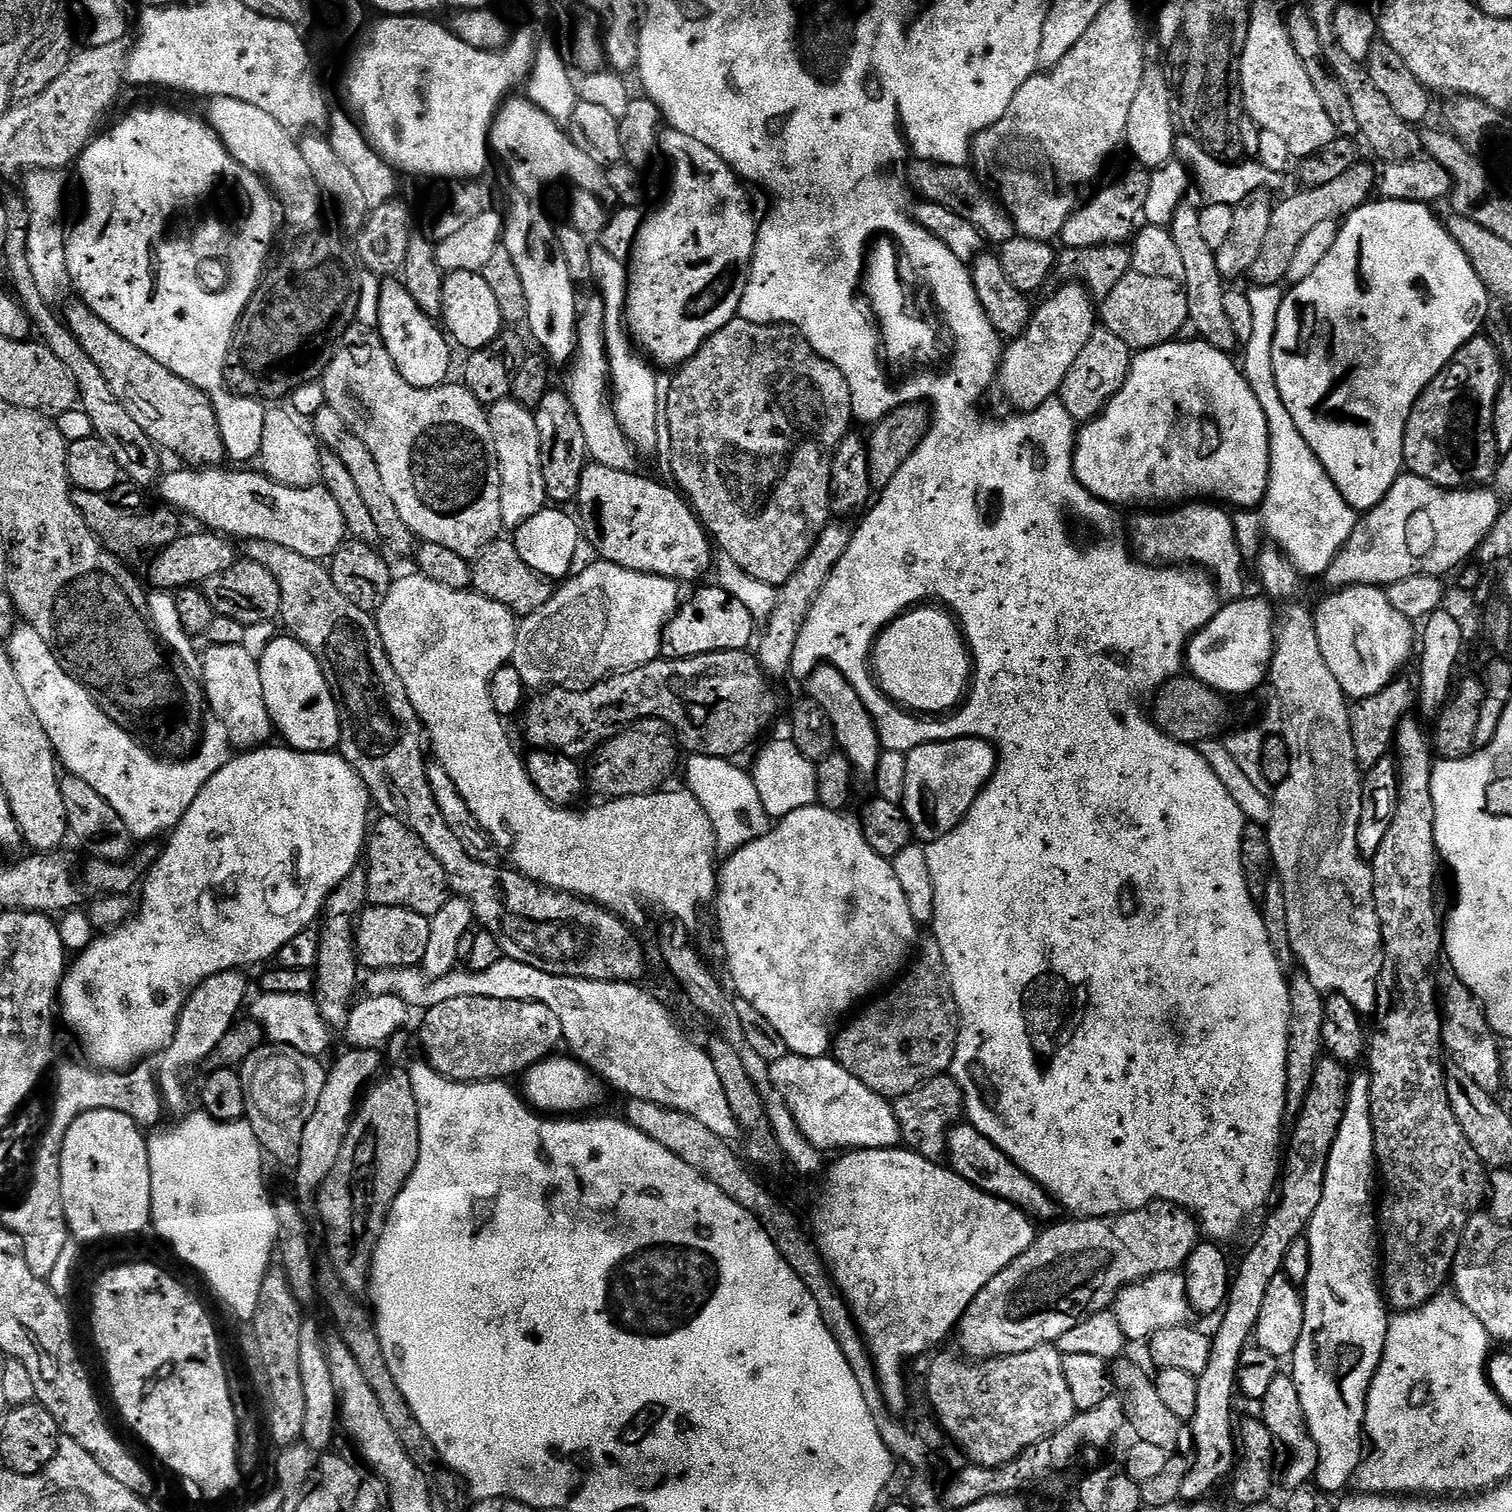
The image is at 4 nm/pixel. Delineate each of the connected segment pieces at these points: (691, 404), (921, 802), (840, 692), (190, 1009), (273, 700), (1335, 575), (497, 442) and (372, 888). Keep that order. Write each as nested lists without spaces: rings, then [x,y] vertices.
[[[739,318],[731,320],[726,326],[722,326],[722,330],[718,330],[711,338],[700,347],[698,354],[694,354],[687,362],[680,365],[676,376],[672,380],[672,385],[666,388],[666,399],[662,404],[662,416],[666,421],[666,440],[668,440],[672,446],[672,476],[675,487],[679,489],[681,493],[686,497],[689,504],[692,505],[692,511],[696,513],[700,518],[700,523],[704,525],[705,532],[714,541],[715,547],[720,548],[749,576],[752,580],[757,580],[760,584],[773,584],[773,586],[779,586],[787,582],[793,574],[798,570],[798,566],[802,566],[802,562],[810,554],[810,550],[814,546],[814,542],[822,534],[822,530],[828,527],[830,523],[830,517],[832,516],[832,507],[830,506],[830,470],[832,469],[832,459],[834,454],[838,450],[838,446],[842,442],[842,438],[849,435],[851,424],[854,424],[854,417],[852,415],[852,399],[850,398],[850,386],[846,382],[846,378],[842,374],[842,370],[838,370],[838,366],[834,366],[830,362],[826,362],[826,358],[822,358],[814,349],[810,346],[810,342],[806,342],[806,338],[800,332],[797,332],[795,328],[789,328],[786,324],[755,324],[749,320],[741,320]]]
[[[957,736],[935,740],[932,744],[917,744],[906,752],[906,790],[902,807],[906,818],[912,824],[915,839],[931,842],[950,834],[966,818],[970,806],[982,794],[982,790],[992,780],[998,767],[998,753],[987,740],[978,740],[974,736]]]
[[[822,664],[810,673],[806,687],[808,687],[807,699],[818,702],[818,706],[826,710],[826,718],[830,718],[830,726],[834,730],[836,748],[850,761],[853,773],[857,777],[875,777],[882,745],[876,723],[872,721],[870,710],[866,710],[862,698],[858,698],[858,690],[854,690],[854,686],[846,682],[842,673],[831,664]]]
[[[233,970],[231,972],[220,972],[208,980],[202,981],[193,990],[188,1001],[184,1003],[184,1008],[180,1012],[180,1017],[176,1023],[176,1033],[174,1038],[164,1049],[159,1057],[158,1083],[160,1085],[160,1095],[174,1111],[183,1113],[184,1108],[184,1072],[191,1068],[203,1065],[211,1056],[212,1051],[226,1038],[226,1034],[237,1023],[240,1007],[249,999],[248,980],[243,971]]]
[[[277,634],[258,658],[262,694],[272,727],[287,747],[298,752],[336,752],[340,747],[340,715],[330,686],[310,650],[291,634]]]
[[[1401,474],[1394,486],[1390,486],[1386,498],[1382,498],[1382,502],[1378,502],[1378,506],[1370,509],[1362,522],[1357,523],[1351,538],[1334,558],[1332,565],[1324,571],[1323,583],[1328,583],[1329,589],[1339,590],[1352,588],[1356,584],[1387,586],[1415,576],[1443,577],[1444,572],[1454,571],[1471,552],[1475,553],[1486,541],[1496,519],[1500,517],[1500,503],[1501,497],[1488,486],[1453,490],[1434,486],[1424,478]]]
[[[511,398],[500,400],[487,409],[490,438],[494,442],[496,461],[502,478],[502,522],[504,528],[515,530],[546,508],[548,495],[542,482],[538,462],[538,426],[533,411]]]
[[[381,815],[380,821],[373,823],[370,835],[366,841],[366,871],[368,873],[368,904],[386,907],[404,907],[410,911],[416,911],[422,916],[432,917],[446,906],[450,899],[450,889],[446,870],[442,870],[442,862],[426,850],[426,846],[418,838],[418,834],[411,832],[401,820],[395,820],[392,816]]]

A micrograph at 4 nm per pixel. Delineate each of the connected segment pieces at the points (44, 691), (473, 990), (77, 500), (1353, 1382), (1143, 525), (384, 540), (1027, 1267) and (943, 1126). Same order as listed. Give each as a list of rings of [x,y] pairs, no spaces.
[[[14,627],[6,643],[22,694],[26,694],[30,710],[34,710],[34,718],[42,722],[42,730],[46,730],[63,771],[88,782],[102,794],[118,810],[118,818],[126,822],[137,841],[148,842],[151,836],[171,833],[190,810],[194,798],[198,798],[202,786],[232,759],[234,749],[228,728],[215,718],[205,719],[200,745],[191,756],[169,762],[153,754],[96,705],[91,694],[63,668],[52,647],[32,627]]]
[[[501,958],[498,962],[494,962],[494,966],[490,966],[490,970],[482,970],[481,972],[470,972],[467,970],[453,970],[447,972],[445,976],[438,976],[432,979],[425,976],[419,967],[415,968],[400,968],[400,969],[382,969],[380,971],[373,971],[366,980],[367,995],[370,996],[397,996],[402,998],[402,1002],[406,1002],[409,1009],[427,1010],[438,1006],[442,1002],[450,1002],[450,998],[502,998],[510,1002],[534,1002],[546,1006],[550,1010],[554,1010],[554,1014],[558,1014],[558,1022],[562,1022],[562,1034],[564,1035],[563,1043],[568,1044],[567,1051],[571,1053],[575,1059],[579,1060],[581,1064],[585,1064],[591,1072],[595,1072],[597,1077],[605,1085],[608,1084],[612,1088],[617,1088],[620,1092],[629,1092],[627,1095],[633,1100],[645,1100],[646,1102],[654,1102],[663,1108],[673,1108],[682,1114],[690,1114],[690,1118],[698,1118],[698,1122],[702,1122],[702,1126],[706,1126],[706,1130],[714,1130],[714,1134],[718,1134],[723,1140],[732,1142],[735,1141],[735,1136],[741,1135],[742,1129],[740,1123],[734,1118],[734,1114],[730,1110],[730,1106],[726,1100],[726,1090],[722,1090],[722,1082],[718,1078],[718,1070],[714,1070],[714,1062],[710,1062],[707,1051],[703,1047],[700,1048],[683,1032],[682,1029],[676,1025],[674,1017],[668,1013],[668,1008],[660,1000],[655,1000],[646,989],[640,988],[639,983],[629,982],[626,984],[619,984],[613,980],[583,980],[582,978],[570,978],[569,976],[559,976],[558,974],[546,974],[546,970],[534,970],[534,966],[526,966],[526,962],[518,962],[517,960],[510,960]]]
[[[117,486],[110,492],[76,490],[73,491],[72,501],[82,514],[86,526],[90,526],[90,530],[100,539],[104,549],[118,557],[129,558],[128,556],[136,556],[139,552],[155,554],[170,546],[170,542],[182,535],[181,517],[176,509],[155,499],[147,500],[143,494],[143,491],[132,486]]]
[[[1367,1071],[1351,1077],[1348,1085],[1348,1101],[1342,1114],[1342,1126],[1334,1138],[1330,1158],[1326,1162],[1326,1182],[1322,1186],[1322,1202],[1314,1210],[1314,1218],[1308,1223],[1306,1237],[1310,1250],[1309,1276],[1302,1285],[1304,1297],[1304,1321],[1302,1338],[1292,1351],[1290,1375],[1298,1386],[1302,1398],[1302,1410],[1310,1434],[1318,1446],[1318,1470],[1314,1477],[1316,1487],[1329,1494],[1343,1493],[1347,1484],[1353,1483],[1358,1466],[1366,1456],[1364,1415],[1368,1391],[1374,1374],[1382,1362],[1382,1354],[1388,1337],[1389,1309],[1386,1296],[1378,1279],[1378,1261],[1382,1256],[1382,1244],[1378,1239],[1378,1204],[1372,1201],[1372,1187],[1378,1184],[1378,1161],[1374,1126],[1370,1114],[1370,1082]]]
[[[1189,502],[1159,514],[1137,515],[1140,517],[1132,528],[1131,547],[1143,563],[1153,566],[1195,566],[1210,574],[1221,597],[1243,597],[1244,560],[1240,557],[1242,549],[1236,542],[1233,517],[1228,517],[1223,511],[1227,512],[1212,502]]]
[[[327,406],[318,410],[316,416],[311,417],[310,428],[317,441],[345,463],[346,470],[354,478],[354,486],[358,486],[366,507],[370,509],[374,526],[378,526],[379,543],[385,544],[396,556],[411,557],[414,552],[412,531],[406,526],[406,522],[402,522],[402,518],[398,518],[398,510],[394,510],[394,502],[390,502],[390,494],[386,494],[386,486],[382,486],[382,476],[378,474],[378,466],[370,450],[366,450],[362,440],[348,429],[346,422],[342,422],[342,417],[334,414],[334,410]]]
[[[1156,1200],[1133,1212],[1117,1216],[1064,1218],[1039,1233],[1036,1241],[1010,1266],[1006,1266],[970,1302],[958,1325],[963,1355],[973,1361],[991,1360],[994,1356],[1022,1354],[1043,1344],[1055,1345],[1066,1330],[1074,1330],[1078,1322],[1096,1312],[1113,1307],[1116,1296],[1128,1284],[1136,1284],[1147,1276],[1183,1269],[1195,1250],[1198,1220],[1186,1208],[1165,1200]]]
[[[951,1075],[936,1076],[910,1094],[895,1097],[894,1109],[903,1143],[927,1160],[943,1161],[948,1151],[948,1133],[961,1123],[965,1115],[964,1095]]]

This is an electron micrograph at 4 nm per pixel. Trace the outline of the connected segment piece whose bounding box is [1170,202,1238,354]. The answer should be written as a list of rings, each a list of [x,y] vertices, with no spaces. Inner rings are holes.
[[[1182,202],[1174,214],[1170,231],[1174,238],[1174,246],[1178,246],[1186,270],[1182,287],[1188,296],[1188,319],[1191,327],[1193,329],[1196,327],[1195,335],[1218,350],[1229,354],[1235,353],[1238,341],[1233,327],[1230,326],[1230,320],[1226,318],[1226,302],[1224,301],[1226,281],[1218,270],[1214,249],[1206,246],[1206,241],[1202,238],[1199,211],[1195,207],[1192,209],[1188,202]]]

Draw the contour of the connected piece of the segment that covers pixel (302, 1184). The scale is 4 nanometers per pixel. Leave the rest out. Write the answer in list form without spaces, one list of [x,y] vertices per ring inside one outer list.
[[[375,1048],[344,1050],[344,1053],[333,1062],[332,1068],[330,1064],[327,1069],[328,1077],[326,1086],[322,1086],[322,1098],[318,1098],[318,1107],[315,1108],[314,1114],[310,1114],[306,1130],[302,1130],[302,1154],[294,1169],[296,1175],[294,1196],[301,1208],[308,1210],[315,1205],[317,1192],[326,1182],[326,1178],[330,1178],[334,1162],[338,1162],[338,1154],[342,1154],[342,1146],[348,1137],[358,1101],[365,1089],[377,1079],[376,1071],[380,1068],[380,1055],[381,1053]]]

